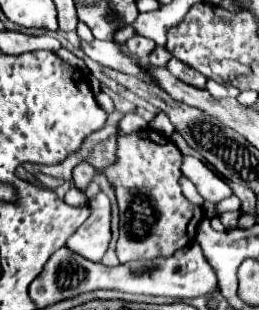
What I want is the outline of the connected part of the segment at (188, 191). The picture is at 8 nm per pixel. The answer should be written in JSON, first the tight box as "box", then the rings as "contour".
{"box":[180,176,204,206],"contour":[[[184,176],[180,178],[180,188],[182,188],[182,194],[184,194],[192,204],[198,204],[198,206],[200,206],[200,204],[204,202],[204,200],[202,200],[202,196],[196,192],[194,184],[192,184],[188,178],[184,178]]]}

